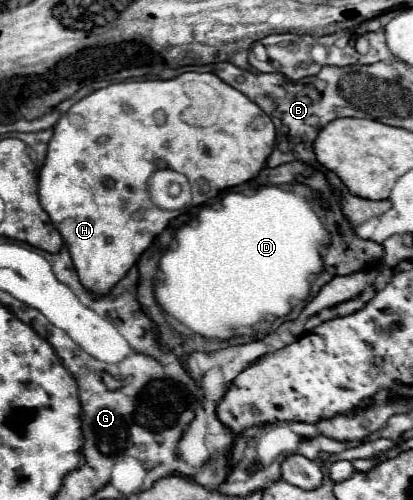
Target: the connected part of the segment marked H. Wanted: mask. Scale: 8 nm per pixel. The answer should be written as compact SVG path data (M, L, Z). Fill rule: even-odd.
M183 73L169 80L115 81L109 87L93 91L85 99L77 101L55 125L47 159L38 172L39 203L65 241L81 285L93 295L103 297L125 277L125 273L135 265L139 255L152 244L153 239L181 214L180 211L159 209L153 205L147 191L147 181L155 171L173 169L183 173L189 182L201 179L208 181L210 199L229 187L255 179L265 167L273 147L275 127L271 117L243 93L215 77L214 73ZM189 81L211 85L223 99L215 125L193 127L183 121L183 113L187 113L189 105L183 85Z

